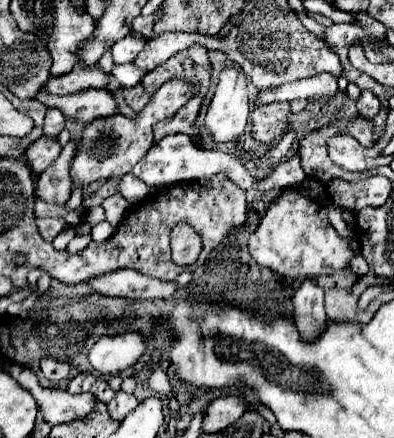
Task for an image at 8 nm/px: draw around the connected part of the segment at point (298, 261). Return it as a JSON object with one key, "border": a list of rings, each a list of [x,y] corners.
{"border":[[[295,188],[281,190],[271,206],[261,214],[261,220],[249,238],[249,252],[255,262],[271,268],[275,274],[291,278],[331,274],[345,268],[357,248],[359,244],[356,241],[345,242],[337,236],[327,218],[325,206],[321,206],[319,200],[307,198],[301,192],[295,192]]]}

